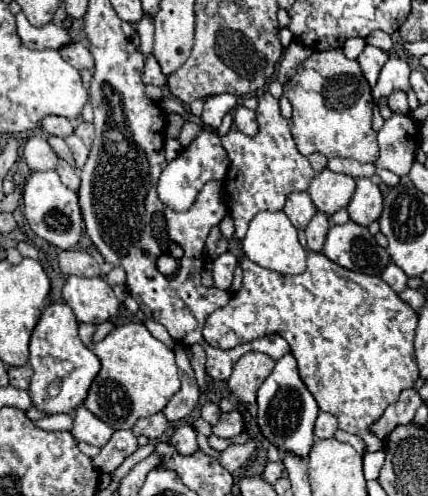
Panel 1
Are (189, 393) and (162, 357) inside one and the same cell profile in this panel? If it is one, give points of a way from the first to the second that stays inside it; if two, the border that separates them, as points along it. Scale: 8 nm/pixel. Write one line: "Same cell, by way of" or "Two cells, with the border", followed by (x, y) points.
Two cells, with the border (162, 412), (169, 403), (169, 400), (181, 387), (178, 366), (173, 350)

